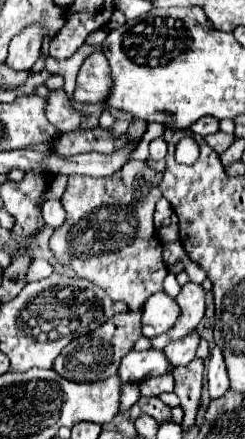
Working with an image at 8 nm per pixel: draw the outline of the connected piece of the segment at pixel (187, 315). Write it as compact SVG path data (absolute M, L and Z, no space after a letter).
M186 283L182 287L182 291L178 293L176 297L176 303L180 307L180 317L176 321L176 325L154 339L152 341L152 347L156 349L164 349L170 341L176 341L176 339L182 339L186 337L190 331L194 331L198 327L198 323L202 321L204 317L204 289L202 285L196 285L196 283Z

